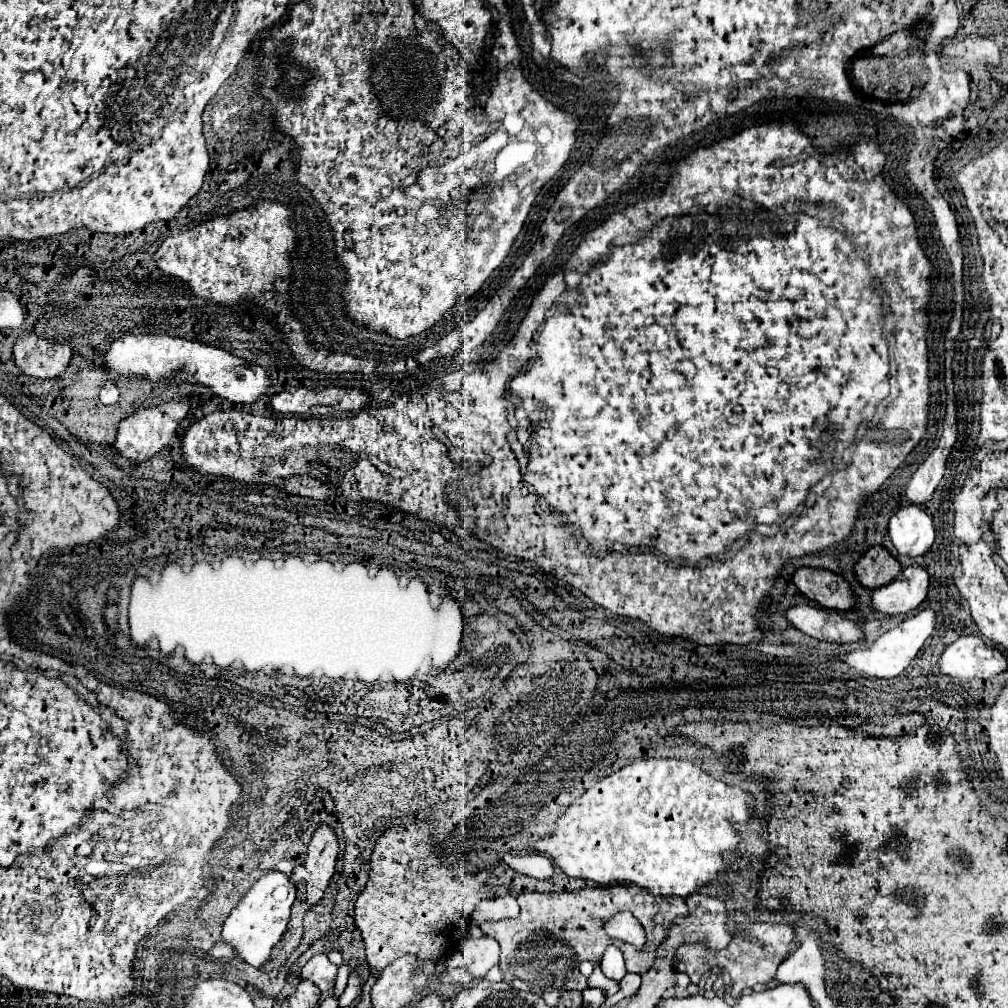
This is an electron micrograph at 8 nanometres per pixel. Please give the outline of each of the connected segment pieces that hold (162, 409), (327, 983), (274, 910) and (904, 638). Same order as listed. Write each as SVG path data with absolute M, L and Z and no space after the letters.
M184 397L178 403L168 401L168 403L162 403L154 409L140 409L140 411L136 411L136 415L120 421L118 435L112 445L120 455L124 455L130 461L150 459L152 455L156 455L160 449L164 449L170 443L180 421L186 417L186 413L188 413L188 399L184 399Z
M316 955L312 957L304 969L302 969L302 979L312 981L314 985L318 985L324 993L328 993L334 987L336 981L336 971L338 967L334 963L328 961L326 955Z
M270 871L262 879L258 879L250 891L240 899L236 909L230 913L230 917L224 923L222 939L236 951L236 955L246 961L252 967L262 967L270 961L270 953L276 947L276 943L282 939L288 919L290 919L290 907L296 899L296 885L294 881L280 873Z
M922 609L912 617L906 617L900 625L892 627L890 631L882 633L870 647L858 647L856 651L842 657L844 663L854 667L864 677L878 677L878 679L892 679L902 675L902 671L910 665L910 661L918 655L924 641L932 635L936 627L936 615L932 609Z

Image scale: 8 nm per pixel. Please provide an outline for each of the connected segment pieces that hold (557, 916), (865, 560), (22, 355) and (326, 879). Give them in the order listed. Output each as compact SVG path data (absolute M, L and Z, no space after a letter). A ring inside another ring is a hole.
M610 885L598 889L584 887L578 891L562 893L524 893L518 897L518 903L518 917L506 917L498 923L486 923L482 927L472 923L471 914L465 933L464 929L456 929L452 941L457 940L456 945L461 945L465 941L468 943L472 939L482 937L496 939L502 947L500 969L504 981L514 989L536 993L546 1001L548 1007L554 1007L564 991L584 991L588 987L588 979L582 973L578 973L578 965L582 961L600 965L602 955L610 945L616 945L624 953L626 969L630 973L646 973L650 965L654 965L656 949L666 939L670 921L674 921L674 917L684 917L688 913L684 897L658 897L646 893L646 889L638 889L638 885ZM618 911L630 911L642 923L646 931L644 949L634 949L632 945L610 939L606 937L606 933L602 933L602 921L606 921L606 917L612 917Z
M876 545L864 557L860 557L854 571L856 579L864 587L878 589L882 585L888 585L902 571L902 565L884 547Z
M22 337L14 345L14 363L20 367L22 375L30 379L58 379L66 371L66 347L62 343L52 343L52 341L40 341L38 337Z
M320 825L308 845L308 857L306 857L306 903L316 905L334 875L338 857L338 841L334 831L328 825Z

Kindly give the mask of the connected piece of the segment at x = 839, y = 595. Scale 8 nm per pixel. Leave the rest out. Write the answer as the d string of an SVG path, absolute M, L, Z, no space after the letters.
M802 567L792 577L794 585L810 601L816 601L820 607L850 611L856 607L856 597L850 583L832 571Z

